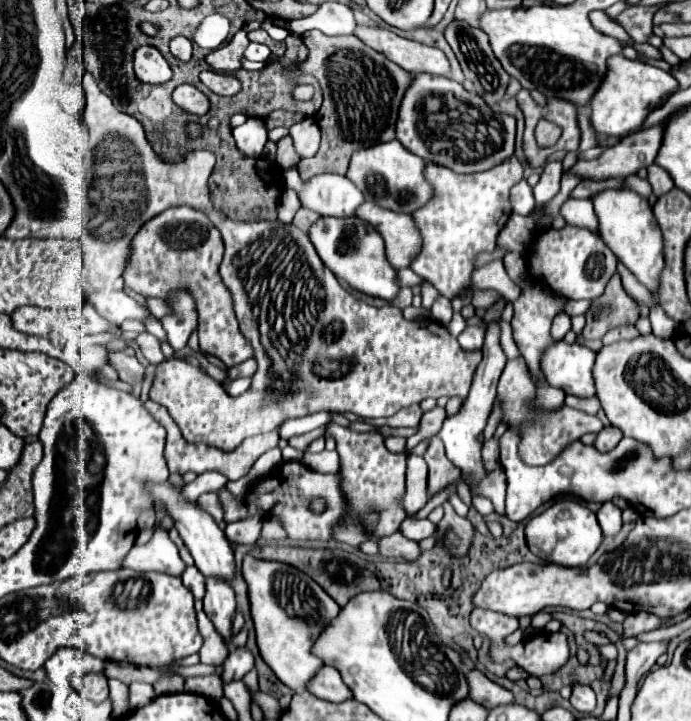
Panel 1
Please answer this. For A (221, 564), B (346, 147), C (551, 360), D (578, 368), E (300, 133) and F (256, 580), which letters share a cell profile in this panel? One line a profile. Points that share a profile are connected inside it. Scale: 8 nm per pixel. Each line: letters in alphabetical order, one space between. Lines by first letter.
A
B
C D
E
F

